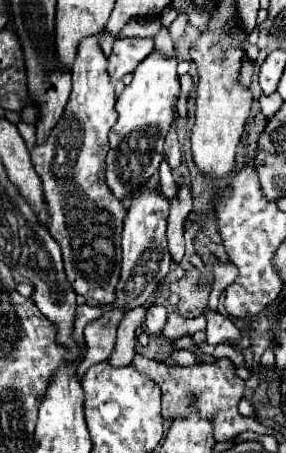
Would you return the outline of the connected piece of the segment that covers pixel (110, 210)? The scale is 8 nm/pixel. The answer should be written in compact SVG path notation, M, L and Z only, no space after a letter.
M98 36L84 38L78 46L78 56L72 66L72 94L66 104L66 112L62 120L56 124L54 132L48 136L46 144L34 148L32 152L32 164L38 176L44 184L44 198L48 204L48 210L52 214L50 220L50 234L62 248L64 258L64 270L66 278L70 280L76 294L82 294L86 298L92 298L94 302L112 304L114 302L114 290L120 276L120 234L124 226L126 208L124 204L118 204L114 196L110 196L110 190L106 188L106 182L102 180L102 160L106 158L106 136L116 120L114 110L114 86L110 84L110 76L106 72L106 58L100 50Z

